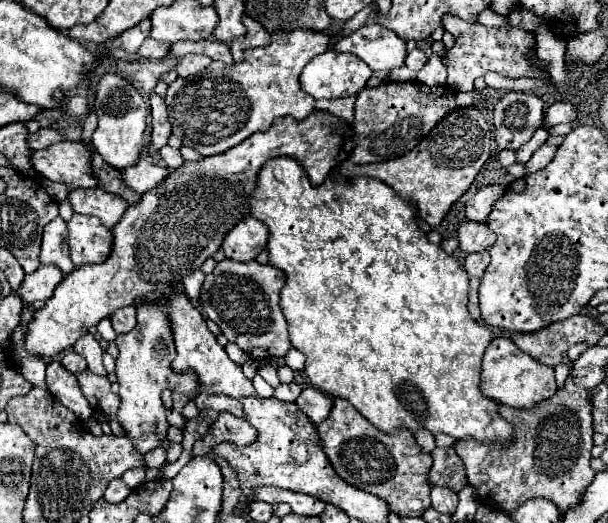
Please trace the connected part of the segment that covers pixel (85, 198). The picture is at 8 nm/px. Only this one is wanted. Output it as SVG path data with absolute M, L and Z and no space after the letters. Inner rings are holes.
M74 188L68 200L76 214L96 216L106 228L112 228L128 208L128 202L122 196L110 194L102 188Z

